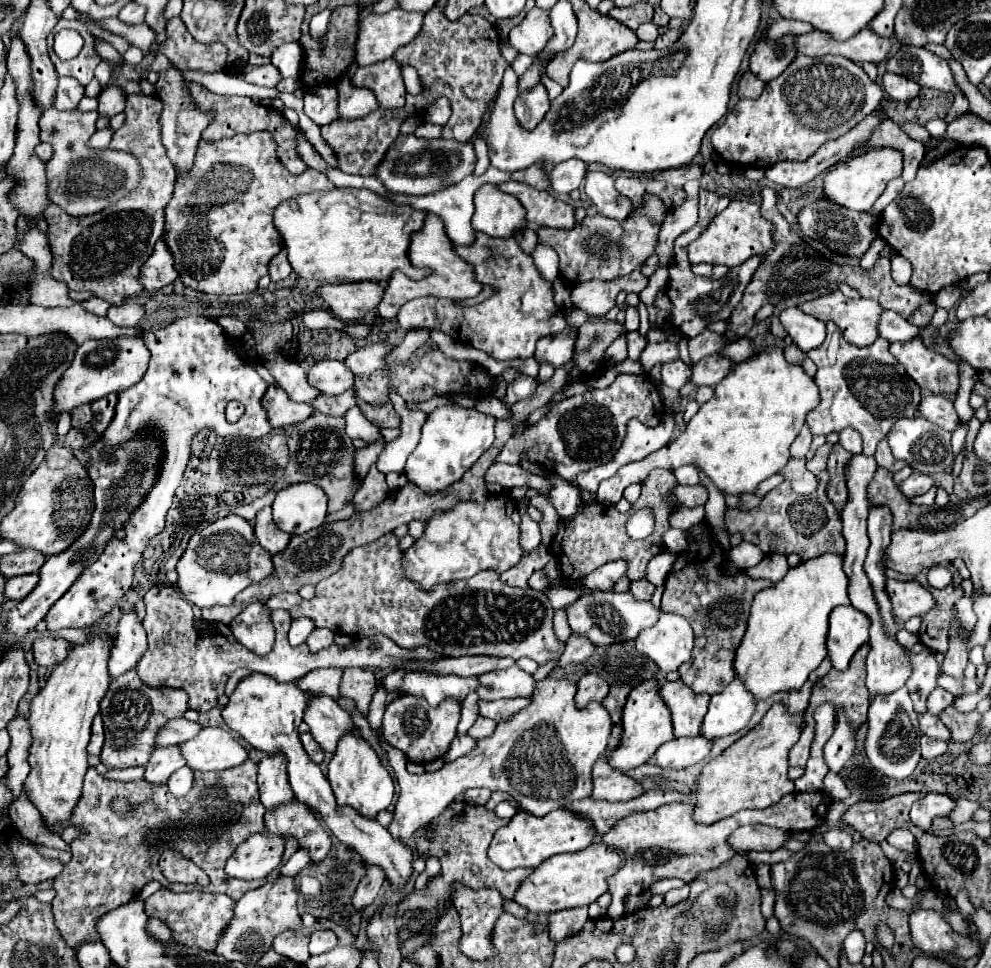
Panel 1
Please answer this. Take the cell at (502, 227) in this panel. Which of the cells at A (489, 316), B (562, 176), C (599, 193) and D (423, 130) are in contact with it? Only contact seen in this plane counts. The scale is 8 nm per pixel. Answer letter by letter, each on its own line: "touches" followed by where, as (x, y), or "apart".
A: touches (493, 236)
B: apart
C: apart
D: apart

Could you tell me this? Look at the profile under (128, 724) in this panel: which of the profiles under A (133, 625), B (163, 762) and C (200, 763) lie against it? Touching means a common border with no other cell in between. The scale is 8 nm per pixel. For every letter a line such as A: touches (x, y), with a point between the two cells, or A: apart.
A: touches (124, 672)
B: touches (150, 757)
C: apart

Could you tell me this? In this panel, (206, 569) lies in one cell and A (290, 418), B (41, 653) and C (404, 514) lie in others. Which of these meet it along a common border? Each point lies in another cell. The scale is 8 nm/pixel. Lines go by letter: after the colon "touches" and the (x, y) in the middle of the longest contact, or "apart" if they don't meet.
A: apart
B: apart
C: touches (244, 588)

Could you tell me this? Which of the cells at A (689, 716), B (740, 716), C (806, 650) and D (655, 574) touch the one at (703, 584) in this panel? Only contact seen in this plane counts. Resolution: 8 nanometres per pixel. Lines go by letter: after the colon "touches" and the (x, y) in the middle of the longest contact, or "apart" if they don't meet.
A: touches (692, 688)
B: touches (724, 687)
C: touches (746, 626)
D: touches (669, 570)

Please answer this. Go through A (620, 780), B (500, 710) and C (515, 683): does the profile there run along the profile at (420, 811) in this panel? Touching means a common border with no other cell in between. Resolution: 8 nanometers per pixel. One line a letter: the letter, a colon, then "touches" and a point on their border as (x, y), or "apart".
A: touches (591, 774)
B: touches (516, 713)
C: touches (534, 689)

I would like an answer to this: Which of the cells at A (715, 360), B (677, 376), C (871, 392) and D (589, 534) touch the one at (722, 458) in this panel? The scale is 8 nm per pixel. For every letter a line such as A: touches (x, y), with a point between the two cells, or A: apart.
A: touches (725, 376)
B: apart
C: touches (818, 401)
D: touches (606, 504)

